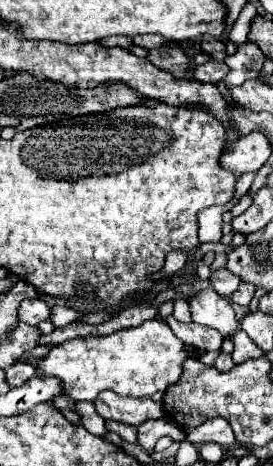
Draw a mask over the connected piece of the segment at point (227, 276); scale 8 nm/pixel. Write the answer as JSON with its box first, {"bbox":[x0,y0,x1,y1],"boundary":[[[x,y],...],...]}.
{"bbox":[210,269,240,297],"boundary":[[[218,269],[218,271],[210,273],[210,285],[218,291],[218,295],[230,297],[238,289],[240,279],[234,273],[226,271],[226,269]]]}

